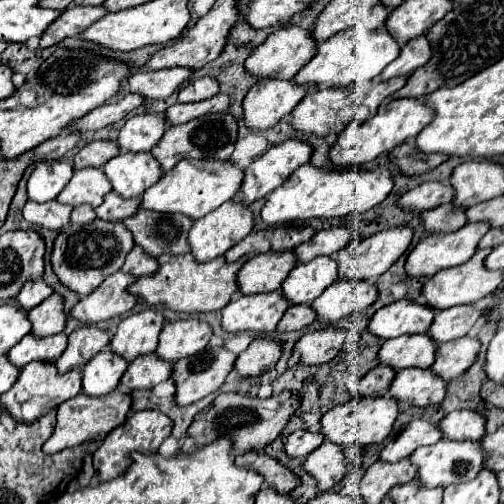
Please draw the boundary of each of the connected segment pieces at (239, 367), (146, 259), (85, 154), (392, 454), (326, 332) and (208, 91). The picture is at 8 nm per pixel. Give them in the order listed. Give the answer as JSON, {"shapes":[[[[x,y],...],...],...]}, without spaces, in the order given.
{"shapes":[[[[254,339],[252,345],[238,355],[236,359],[236,371],[242,377],[254,377],[254,375],[262,375],[264,371],[272,369],[278,359],[282,355],[282,345],[274,339]]],[[[134,247],[128,257],[126,257],[126,263],[122,267],[122,271],[126,273],[132,273],[136,277],[142,277],[142,275],[150,275],[158,269],[158,259],[152,257],[152,255],[146,255],[146,251],[142,247]]],[[[92,141],[84,145],[74,157],[74,169],[82,167],[102,167],[112,157],[120,153],[120,147],[114,141]]],[[[414,419],[394,441],[390,441],[380,459],[386,459],[390,463],[396,463],[398,459],[410,457],[418,447],[422,445],[434,445],[444,437],[438,423],[432,423],[428,419]]],[[[326,327],[320,331],[306,333],[298,343],[296,351],[302,355],[300,363],[304,365],[320,365],[334,359],[346,339],[346,331],[338,327]]],[[[204,75],[204,77],[198,77],[198,79],[190,81],[190,83],[178,93],[178,101],[180,101],[180,103],[204,101],[204,99],[214,97],[218,91],[220,91],[218,81],[216,81],[214,77],[210,77],[210,75]]]]}

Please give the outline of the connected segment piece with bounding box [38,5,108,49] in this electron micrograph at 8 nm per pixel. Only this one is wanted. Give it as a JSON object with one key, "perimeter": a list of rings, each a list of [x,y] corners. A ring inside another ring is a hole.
{"perimeter":[[[70,5],[66,11],[60,13],[60,17],[56,21],[50,23],[50,27],[42,33],[40,37],[40,45],[38,49],[46,49],[52,47],[56,43],[60,43],[66,37],[74,37],[80,35],[86,27],[90,27],[94,21],[98,21],[102,15],[106,15],[108,11],[100,5],[100,7],[80,7],[80,5]]]}

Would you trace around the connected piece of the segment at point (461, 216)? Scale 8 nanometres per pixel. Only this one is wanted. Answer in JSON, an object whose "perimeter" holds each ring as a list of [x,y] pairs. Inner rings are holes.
{"perimeter":[[[442,203],[422,213],[426,233],[448,233],[466,225],[466,209],[454,207],[454,203]]]}

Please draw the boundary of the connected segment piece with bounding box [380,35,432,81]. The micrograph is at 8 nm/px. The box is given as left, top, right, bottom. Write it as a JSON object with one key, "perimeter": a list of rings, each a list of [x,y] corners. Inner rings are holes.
{"perimeter":[[[420,35],[416,39],[410,39],[400,49],[400,55],[390,65],[386,65],[386,69],[380,73],[380,79],[388,81],[392,77],[412,73],[414,69],[422,67],[430,57],[432,57],[432,47],[430,47],[430,41],[428,41],[426,35]]]}

